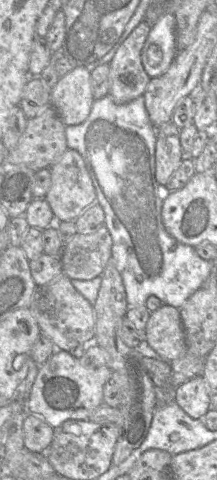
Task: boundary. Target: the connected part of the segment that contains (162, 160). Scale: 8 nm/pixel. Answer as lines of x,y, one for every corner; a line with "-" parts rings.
172,122
157,128
155,177
160,185
166,186
183,160
180,144
180,129

